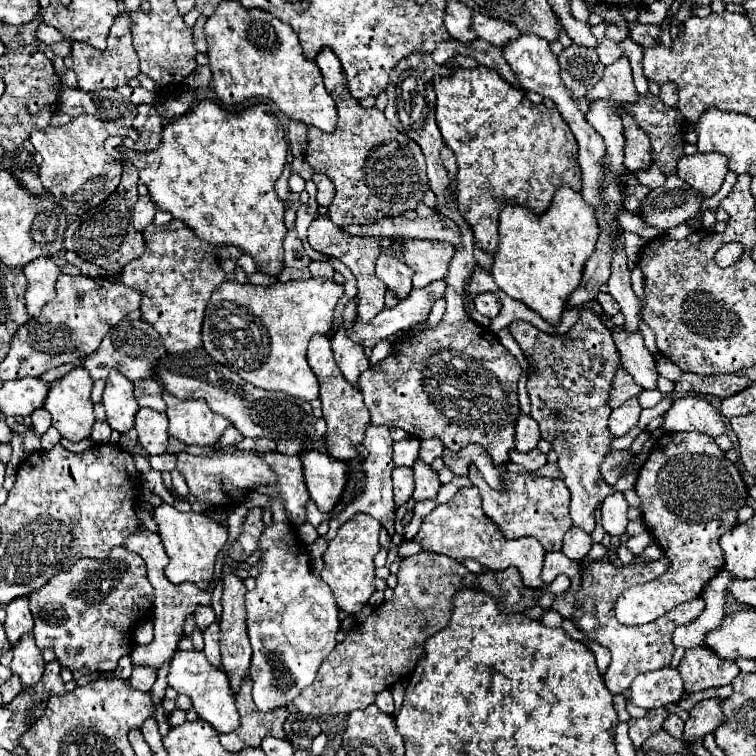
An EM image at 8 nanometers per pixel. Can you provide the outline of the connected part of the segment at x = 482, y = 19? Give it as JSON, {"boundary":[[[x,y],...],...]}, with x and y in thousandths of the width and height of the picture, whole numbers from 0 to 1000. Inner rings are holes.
{"boundary":[[[631,15],[626,17],[626,41],[634,46],[634,52],[655,57],[657,62],[665,62],[689,46],[689,41],[681,38],[679,30],[668,25],[652,25]]]}

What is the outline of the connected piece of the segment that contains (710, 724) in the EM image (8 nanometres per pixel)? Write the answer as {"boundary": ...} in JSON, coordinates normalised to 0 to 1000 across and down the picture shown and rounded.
{"boundary":[[[954,922],[930,925],[914,938],[911,954],[906,956],[906,967],[903,967],[909,978],[919,978],[919,972],[930,978],[935,970],[943,970],[959,954],[954,940],[954,927],[956,927]]]}

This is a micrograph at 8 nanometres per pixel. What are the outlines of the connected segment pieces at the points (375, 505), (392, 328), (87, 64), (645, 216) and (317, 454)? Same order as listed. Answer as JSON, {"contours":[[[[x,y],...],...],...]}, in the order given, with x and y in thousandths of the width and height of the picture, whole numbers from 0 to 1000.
{"contours":[[[[485,562],[485,575],[480,589],[488,594],[488,604],[480,610],[483,626],[485,626],[485,647],[480,649],[478,657],[472,657],[464,668],[459,668],[443,687],[435,689],[435,705],[433,713],[440,713],[446,700],[451,697],[451,692],[456,692],[464,681],[470,679],[488,679],[496,687],[517,687],[520,684],[520,639],[517,639],[517,623],[522,618],[520,612],[520,581],[515,575],[515,567],[507,562]]],[[[575,372],[562,382],[546,382],[538,398],[528,398],[520,409],[507,409],[496,422],[480,427],[470,419],[467,430],[459,435],[459,446],[467,454],[480,454],[483,448],[509,448],[525,438],[544,435],[552,425],[565,422],[573,401],[589,390],[589,372]]],[[[163,17],[152,25],[139,67],[126,67],[123,62],[115,62],[112,57],[97,57],[97,94],[102,97],[104,118],[107,120],[131,120],[131,118],[155,118],[168,112],[173,102],[184,99],[184,75],[179,73],[179,65],[173,62],[173,38],[168,30],[171,20]]],[[[888,231],[848,269],[848,290],[861,300],[888,303],[917,290],[925,282],[927,269],[930,263],[925,263],[903,237]]],[[[406,597],[401,604],[401,626],[411,660],[425,679],[438,679],[451,663],[459,642],[462,618],[456,610],[446,610],[425,597]]]]}

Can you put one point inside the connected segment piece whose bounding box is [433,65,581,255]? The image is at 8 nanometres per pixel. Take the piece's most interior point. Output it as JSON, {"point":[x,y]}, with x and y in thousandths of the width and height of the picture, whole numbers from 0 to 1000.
{"point":[672,198]}

